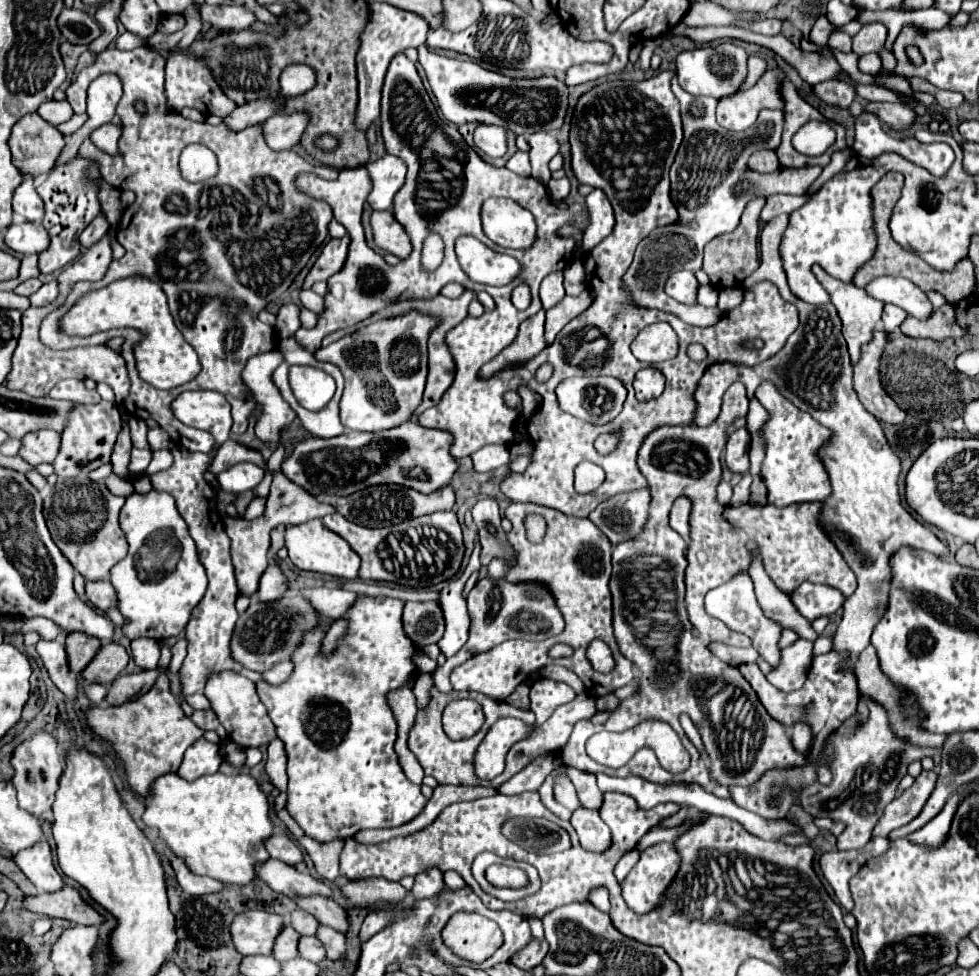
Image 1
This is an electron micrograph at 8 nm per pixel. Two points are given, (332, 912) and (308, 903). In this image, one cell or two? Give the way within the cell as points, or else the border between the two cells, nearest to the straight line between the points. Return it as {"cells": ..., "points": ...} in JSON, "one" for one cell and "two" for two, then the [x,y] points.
{"cells":"one","points":[[320,906]]}

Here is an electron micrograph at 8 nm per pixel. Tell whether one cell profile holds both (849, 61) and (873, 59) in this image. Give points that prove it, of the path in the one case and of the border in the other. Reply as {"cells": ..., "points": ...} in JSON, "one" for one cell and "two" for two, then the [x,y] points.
{"cells":"two","points":[[860,57],[859,70],[861,70],[861,72],[865,74],[871,74],[876,76]]}

